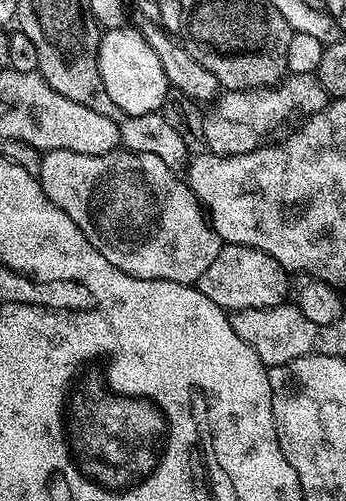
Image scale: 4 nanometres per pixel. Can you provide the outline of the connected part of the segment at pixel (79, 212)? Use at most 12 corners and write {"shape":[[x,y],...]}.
{"shape":[[117,150],[41,155],[94,250],[195,285],[222,241],[177,169]]}

